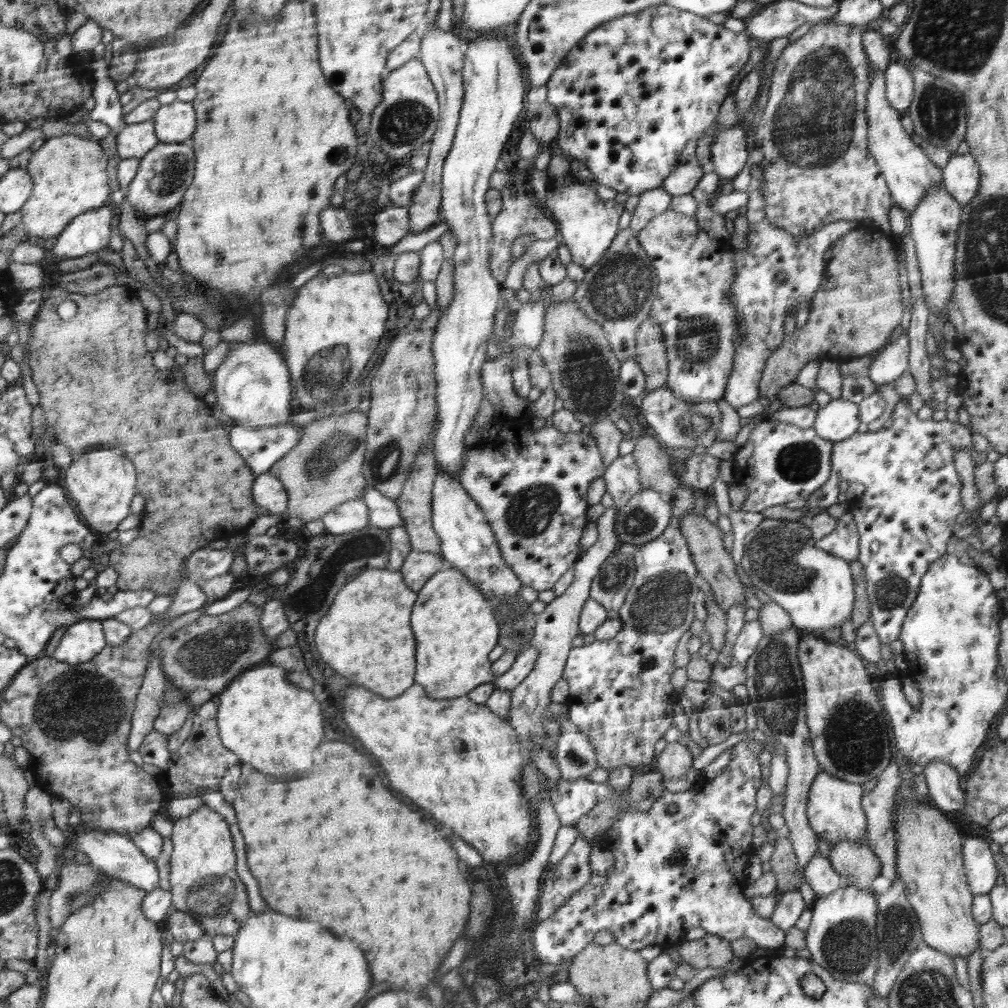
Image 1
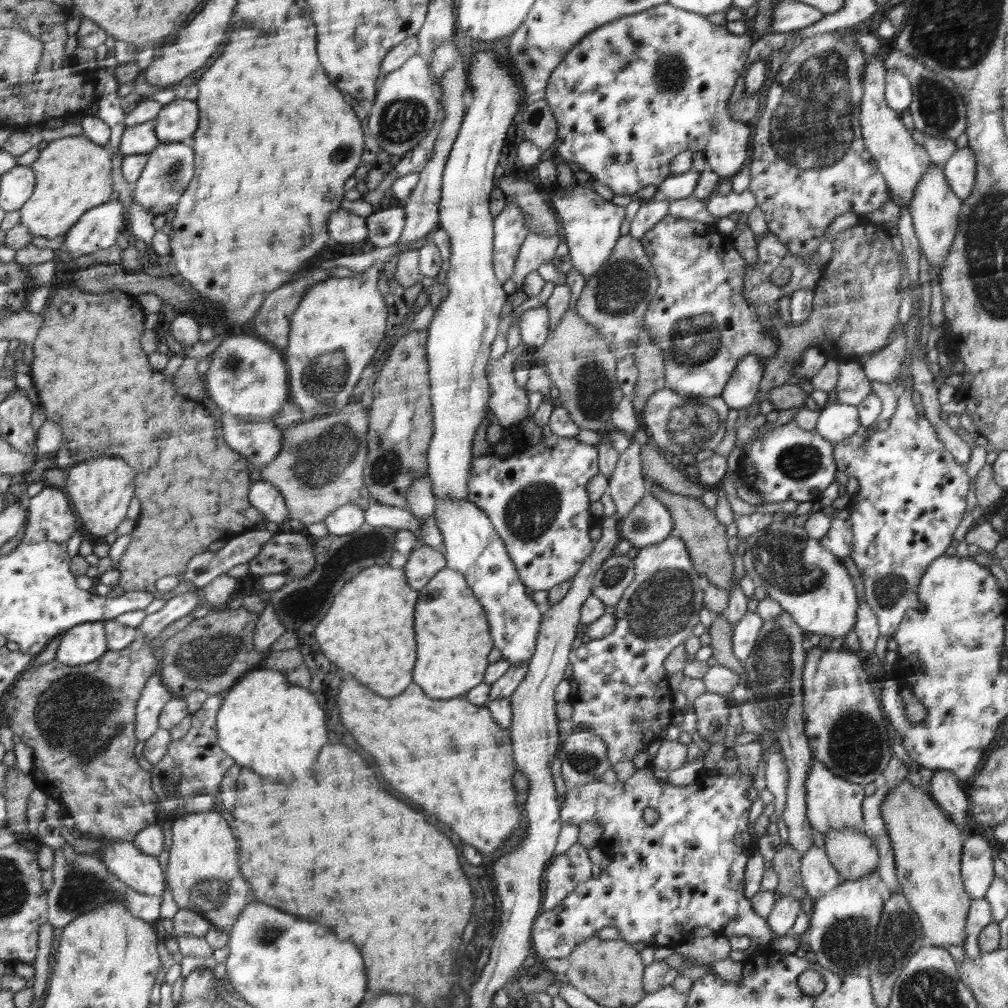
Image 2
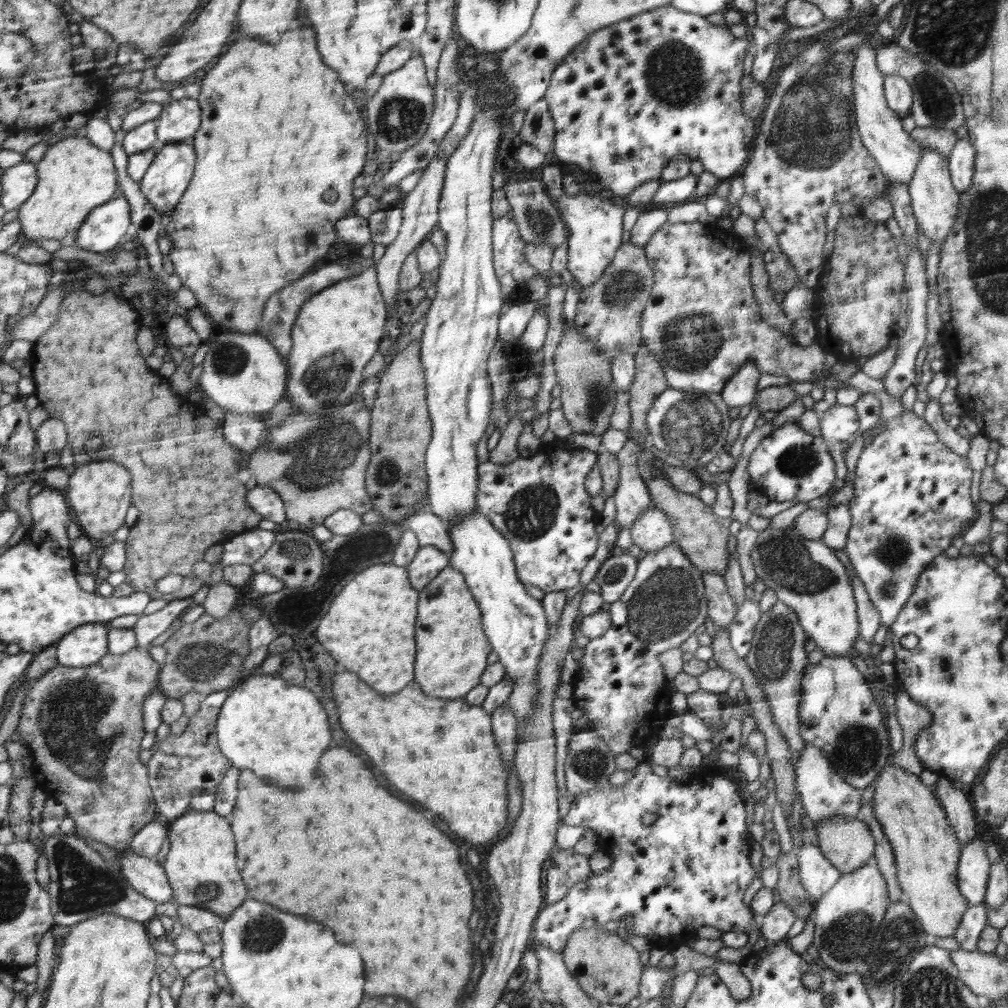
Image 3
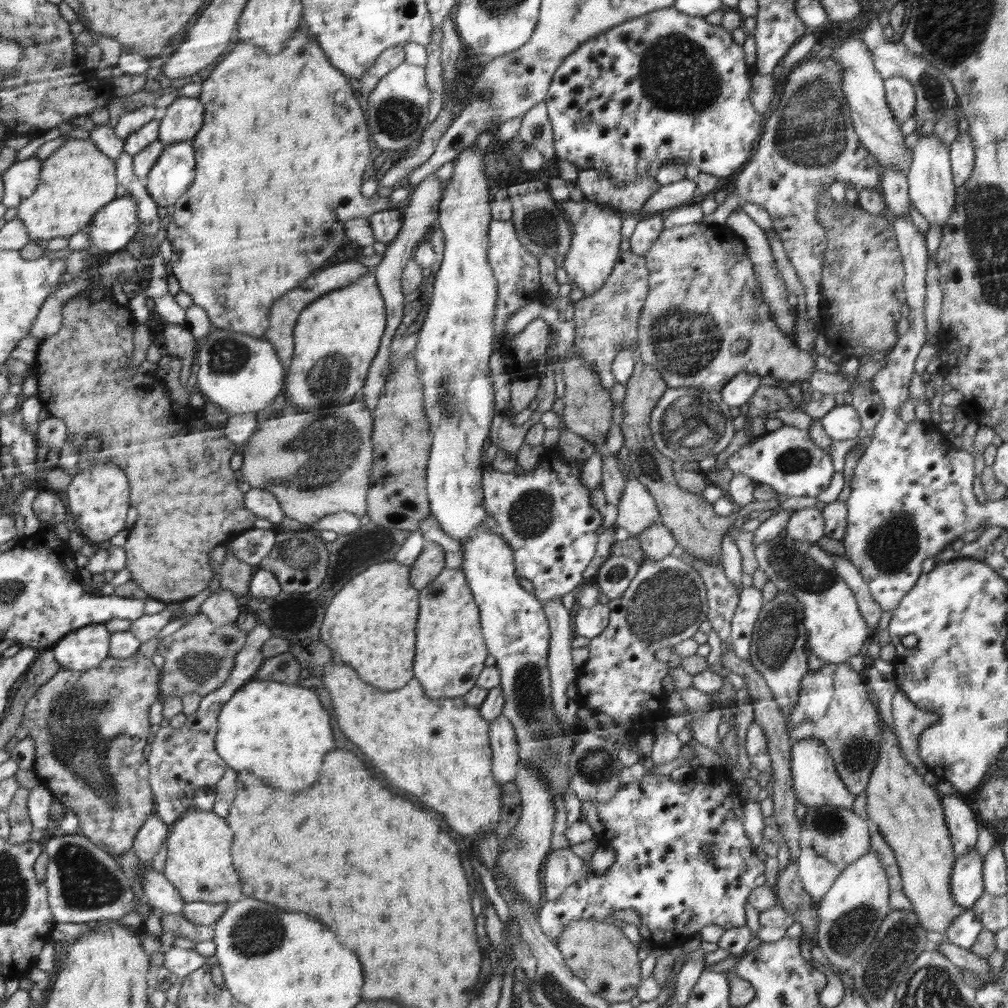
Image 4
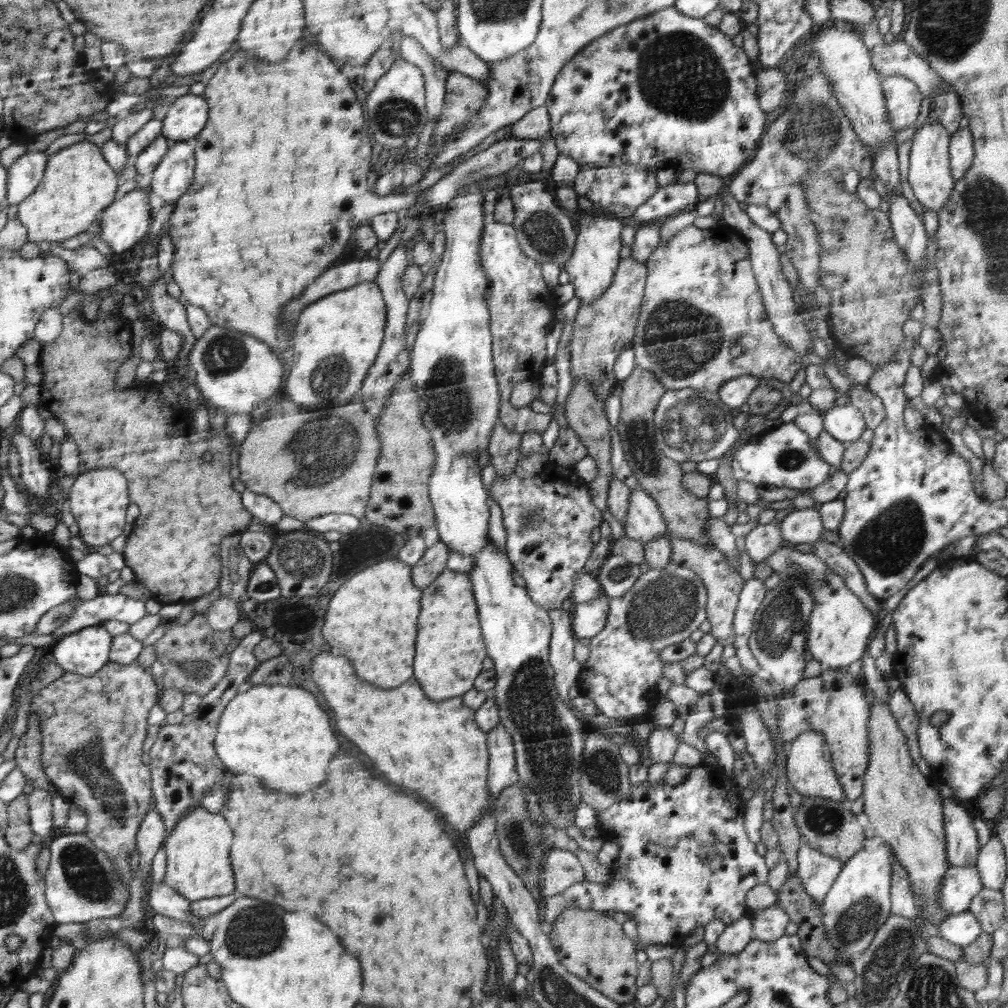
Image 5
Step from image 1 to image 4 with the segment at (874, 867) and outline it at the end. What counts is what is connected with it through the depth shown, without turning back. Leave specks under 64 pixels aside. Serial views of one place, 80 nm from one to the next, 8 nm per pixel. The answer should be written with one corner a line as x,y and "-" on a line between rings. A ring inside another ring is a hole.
825,804
820,808
817,808
817,806
808,808
804,818
806,830
814,832
812,848
830,861
833,861
834,864
845,869
849,864
854,863
861,856
868,853
868,848
870,848
868,826
866,826
864,818
858,818
853,810
-
842,822
844,822
844,832
838,832
842,828

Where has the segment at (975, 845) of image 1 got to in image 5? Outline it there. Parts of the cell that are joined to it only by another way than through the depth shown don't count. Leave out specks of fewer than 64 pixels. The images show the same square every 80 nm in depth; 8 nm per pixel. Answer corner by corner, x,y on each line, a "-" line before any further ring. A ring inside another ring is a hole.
976,865
949,867
941,882
939,905
952,915
968,911
972,898
982,890
983,884

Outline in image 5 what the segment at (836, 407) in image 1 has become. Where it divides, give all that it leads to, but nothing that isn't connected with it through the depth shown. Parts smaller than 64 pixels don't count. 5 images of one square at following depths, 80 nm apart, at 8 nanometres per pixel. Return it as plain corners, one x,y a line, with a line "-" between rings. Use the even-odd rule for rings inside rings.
853,404
834,405
822,413
823,429
840,442
853,442
867,430
862,413

